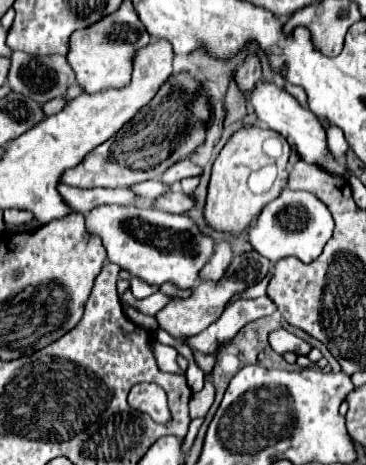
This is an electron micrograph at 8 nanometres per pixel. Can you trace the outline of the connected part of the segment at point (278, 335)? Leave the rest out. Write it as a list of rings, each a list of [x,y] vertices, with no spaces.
[[[276,329],[276,331],[272,331],[272,333],[268,335],[268,341],[270,341],[272,349],[274,349],[276,353],[280,353],[280,355],[282,355],[284,351],[296,351],[296,353],[300,353],[300,355],[306,355],[308,349],[310,349],[308,343],[304,343],[304,341],[298,339],[296,335],[288,333],[286,329]]]

